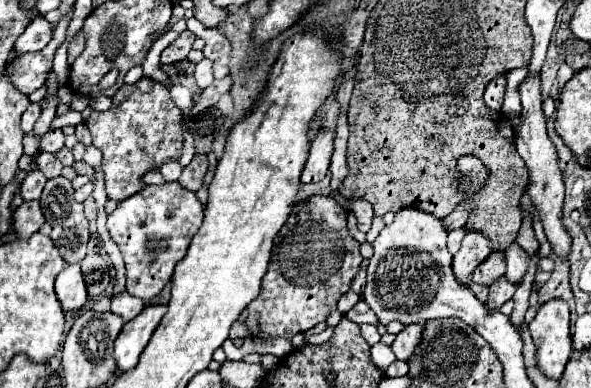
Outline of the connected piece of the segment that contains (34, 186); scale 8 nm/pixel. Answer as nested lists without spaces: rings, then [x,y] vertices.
[[[31,171],[31,173],[27,175],[27,179],[23,181],[23,187],[21,187],[23,199],[25,199],[25,201],[39,199],[45,183],[47,183],[47,177],[45,177],[41,171]]]

